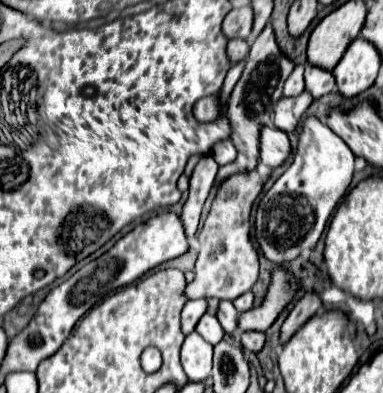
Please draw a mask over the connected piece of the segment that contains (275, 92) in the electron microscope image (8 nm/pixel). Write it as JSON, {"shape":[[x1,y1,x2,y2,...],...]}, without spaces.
{"shape":[[267,23,265,29,261,31,261,35,253,41,245,71,229,97,229,111,227,113,229,113,229,121,233,127,231,141,235,143,239,155,233,163,219,167,217,183,221,183,223,179,227,179,233,173,241,173,245,169,255,169,255,165,259,163,259,129,261,129,261,125,271,125,273,107,281,99,283,83,289,77,289,73,293,71,293,67,295,67,295,63,285,59,285,55,281,55,281,49,277,47,277,41,273,35,273,27,269,27,269,23]]}

